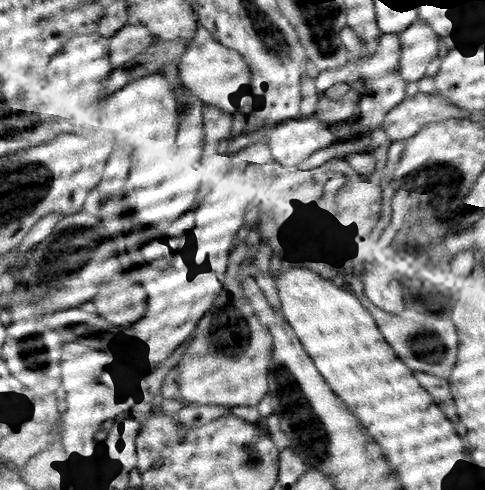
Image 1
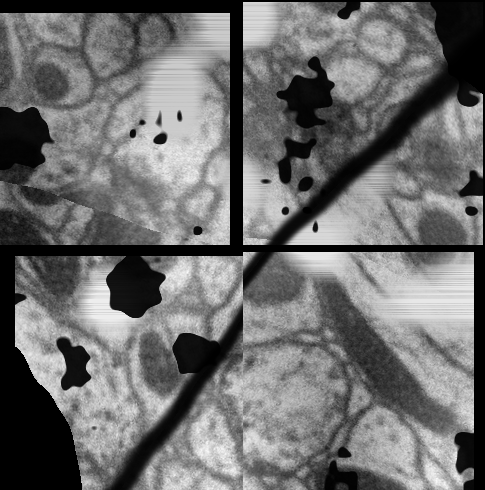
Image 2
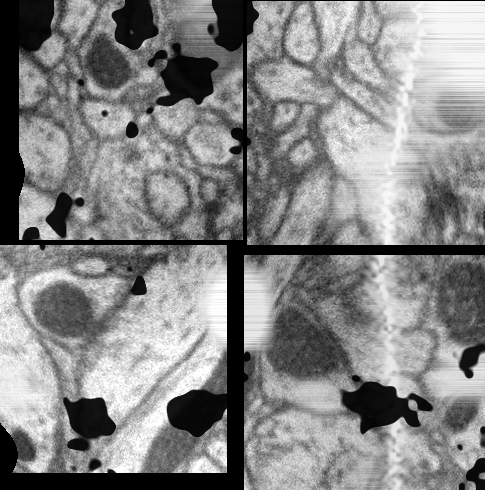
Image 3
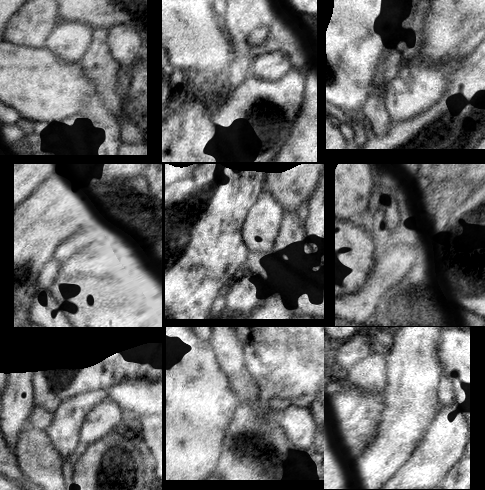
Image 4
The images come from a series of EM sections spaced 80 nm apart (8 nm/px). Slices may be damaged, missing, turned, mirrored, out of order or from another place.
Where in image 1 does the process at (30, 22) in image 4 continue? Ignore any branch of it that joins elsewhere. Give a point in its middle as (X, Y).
(121, 300)

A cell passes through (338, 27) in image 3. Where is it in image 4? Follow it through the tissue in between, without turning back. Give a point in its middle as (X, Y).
(292, 174)

